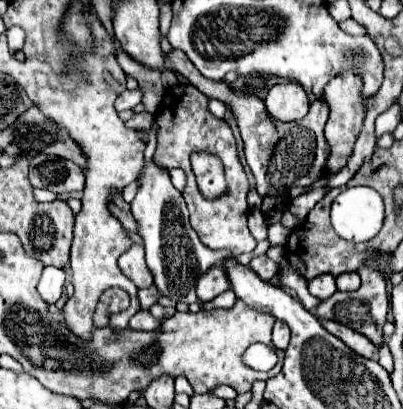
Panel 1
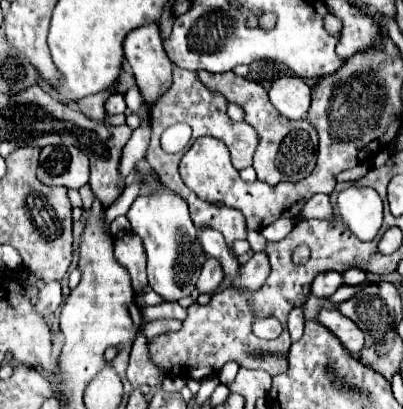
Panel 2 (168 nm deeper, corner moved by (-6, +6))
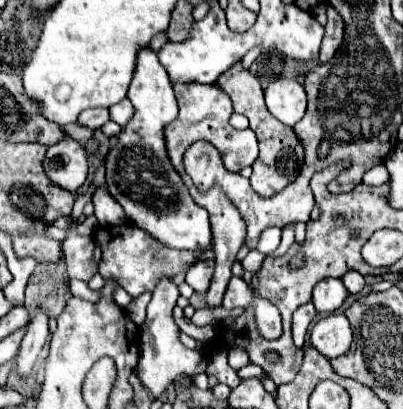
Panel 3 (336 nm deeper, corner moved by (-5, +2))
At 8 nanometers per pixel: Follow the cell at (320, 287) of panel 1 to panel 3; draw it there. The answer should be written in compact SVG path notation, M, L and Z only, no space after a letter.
M323 279L313 289L313 305L319 313L335 313L345 303L347 295L341 279Z

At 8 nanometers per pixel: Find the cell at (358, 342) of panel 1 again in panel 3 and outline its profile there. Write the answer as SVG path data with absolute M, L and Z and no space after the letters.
M331 313L319 319L311 329L311 347L327 359L345 355L351 347L351 341L351 327L343 313Z

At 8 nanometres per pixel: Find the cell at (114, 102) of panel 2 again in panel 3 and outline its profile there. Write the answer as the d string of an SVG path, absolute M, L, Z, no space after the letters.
M85 109L81 115L79 115L79 125L87 127L87 129L99 129L103 123L109 121L109 111L107 109Z

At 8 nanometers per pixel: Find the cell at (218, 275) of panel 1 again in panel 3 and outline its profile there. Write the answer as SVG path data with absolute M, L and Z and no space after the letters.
M207 257L207 259L199 259L191 265L191 269L187 271L187 283L197 291L197 293L205 293L209 289L209 283L211 283L211 273L213 273L213 267L215 267L215 261L213 257Z

